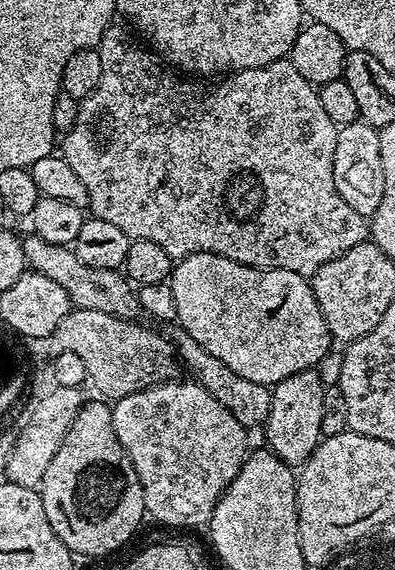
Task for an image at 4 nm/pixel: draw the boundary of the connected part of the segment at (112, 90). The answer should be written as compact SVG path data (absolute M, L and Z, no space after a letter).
M115 23L105 31L97 46L103 72L101 83L78 102L75 125L61 137L61 156L88 188L90 216L105 219L105 223L114 223L121 227L121 231L125 231L125 235L132 241L149 239L149 243L158 243L163 250L169 251L172 259L188 257L194 253L212 253L254 269L293 271L308 279L318 269L325 267L325 263L345 255L345 251L368 240L368 218L357 215L357 211L353 211L353 207L349 207L349 203L341 199L337 192L337 183L333 183L333 151L337 151L340 126L335 125L333 119L329 119L329 114L321 108L318 88L308 83L305 75L301 75L301 71L293 67L290 59L274 61L260 69L232 72L220 80L223 82L219 86L211 85L200 91L199 98L195 98L166 73L168 70L150 52L147 54L138 45L140 42L130 32L127 33L122 33Z

